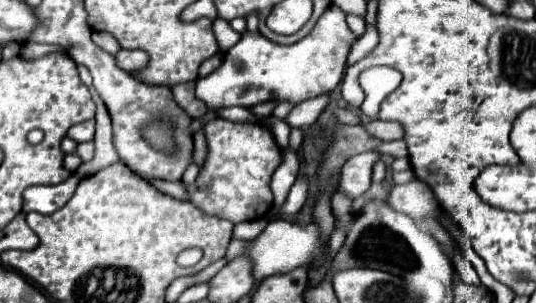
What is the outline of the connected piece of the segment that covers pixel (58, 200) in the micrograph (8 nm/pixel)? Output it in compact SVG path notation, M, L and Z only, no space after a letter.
M73 173L67 181L59 183L59 185L39 185L39 187L29 187L23 193L23 211L31 213L43 213L49 215L53 211L57 211L59 207L63 207L71 195L75 193L79 183L79 177Z

